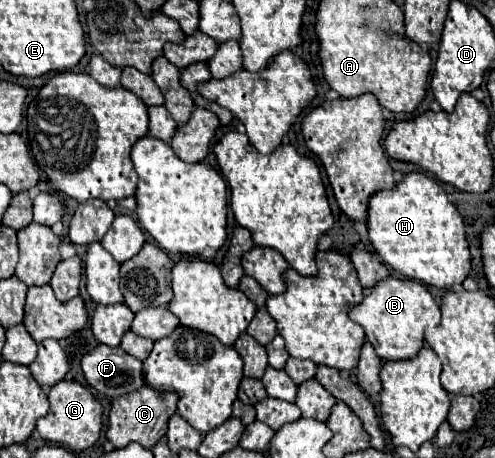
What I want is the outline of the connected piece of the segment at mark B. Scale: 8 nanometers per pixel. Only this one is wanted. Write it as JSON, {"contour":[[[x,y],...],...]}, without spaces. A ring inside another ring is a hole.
{"contour":[[[386,277],[378,281],[358,305],[354,305],[350,319],[364,327],[366,339],[374,345],[374,351],[382,361],[398,361],[418,353],[424,341],[424,329],[440,323],[440,307],[422,283]]]}

